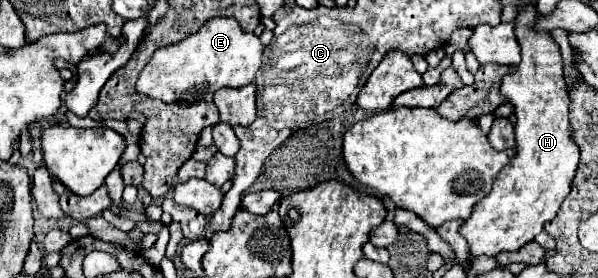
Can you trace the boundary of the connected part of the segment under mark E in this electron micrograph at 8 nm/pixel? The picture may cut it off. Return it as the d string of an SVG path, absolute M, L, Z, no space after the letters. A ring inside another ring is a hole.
M212 17L188 39L156 49L138 77L136 91L164 103L192 105L212 101L214 93L222 87L244 87L244 83L252 83L262 63L262 51L264 45L260 39L254 33L242 31L236 19Z

